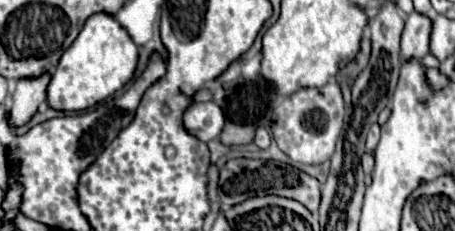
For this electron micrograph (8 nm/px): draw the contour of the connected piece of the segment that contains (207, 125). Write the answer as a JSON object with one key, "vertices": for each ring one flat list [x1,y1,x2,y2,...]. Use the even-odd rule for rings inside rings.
{"vertices":[[214,101,194,103,184,113,184,127,202,141,218,139,224,129,224,111]]}

